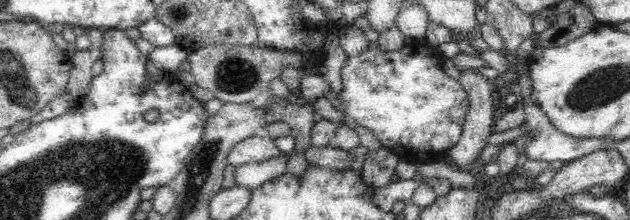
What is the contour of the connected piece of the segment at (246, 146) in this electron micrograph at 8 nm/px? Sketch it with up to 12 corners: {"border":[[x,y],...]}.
{"border":[[252,136],[228,153],[234,167],[268,161],[290,153],[280,151],[272,138]]}

